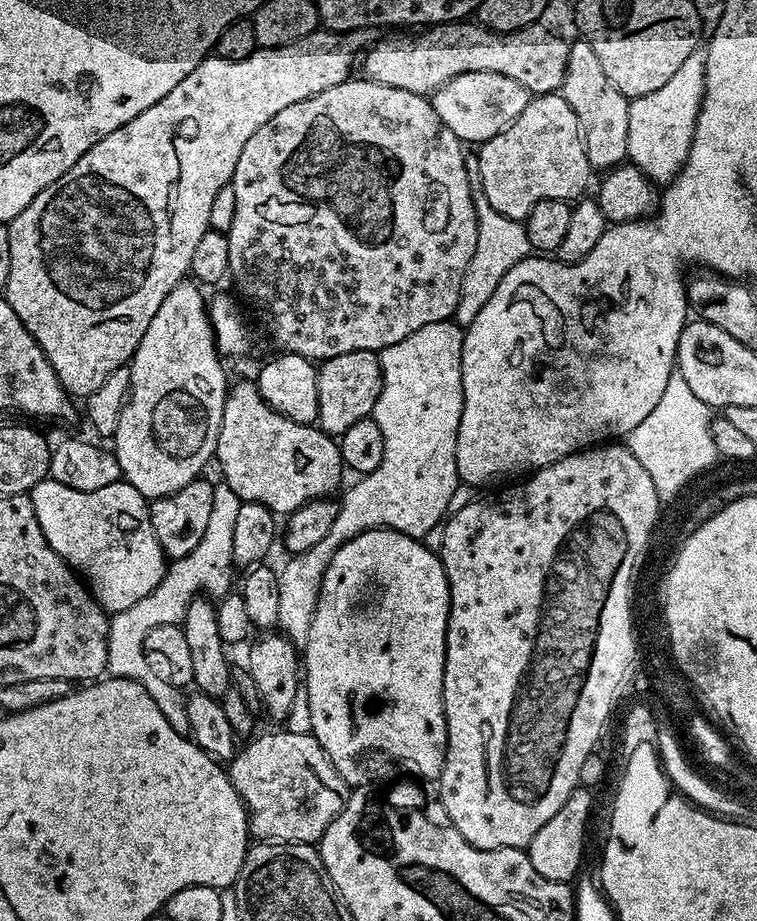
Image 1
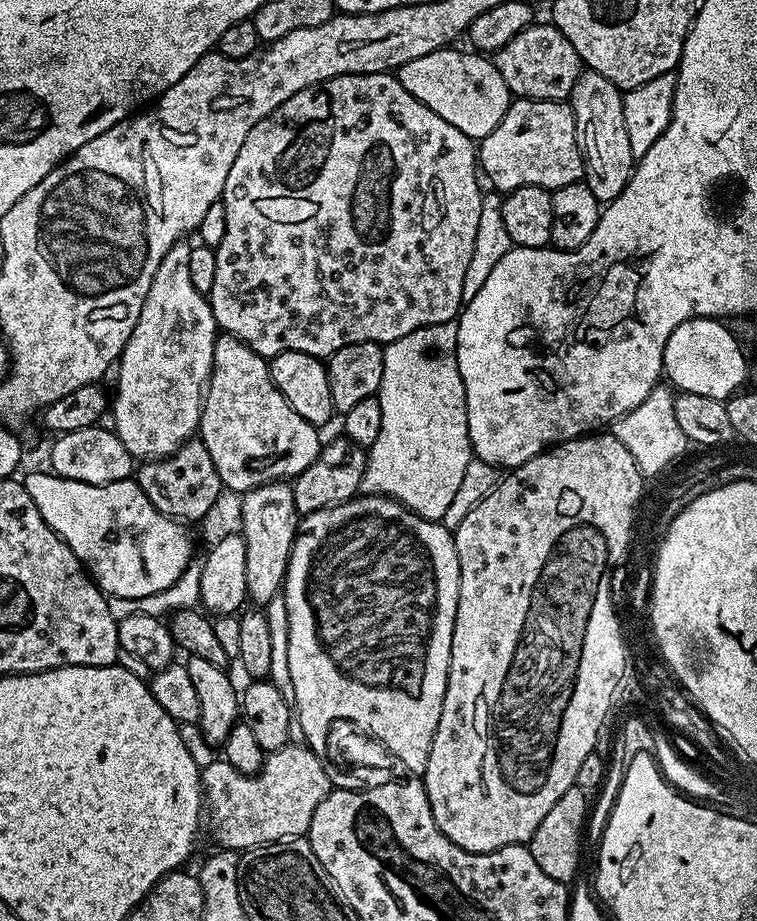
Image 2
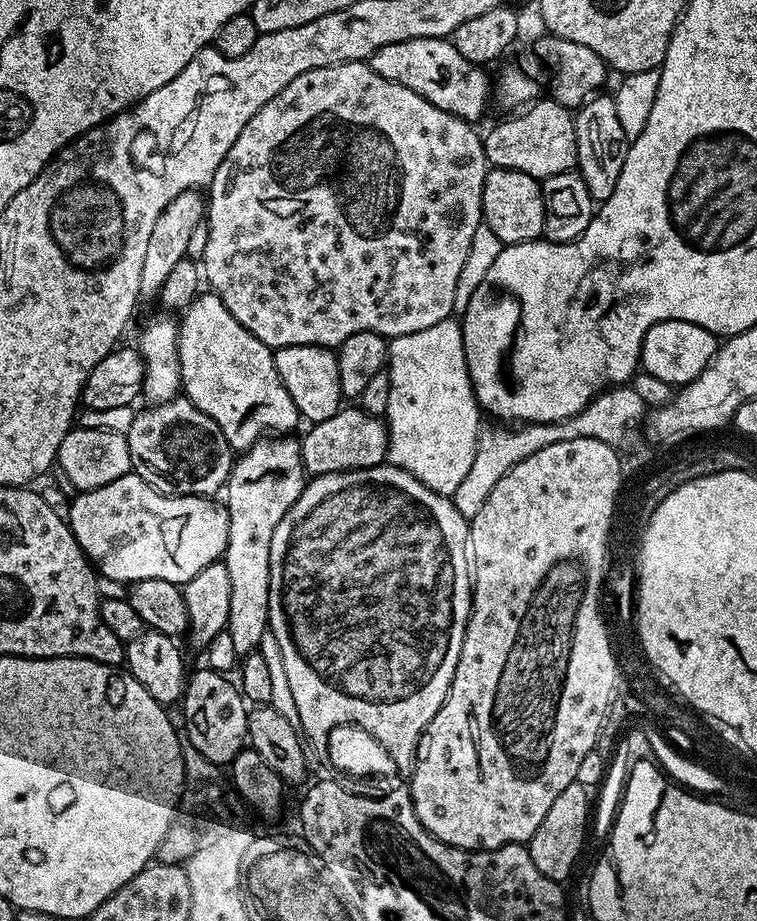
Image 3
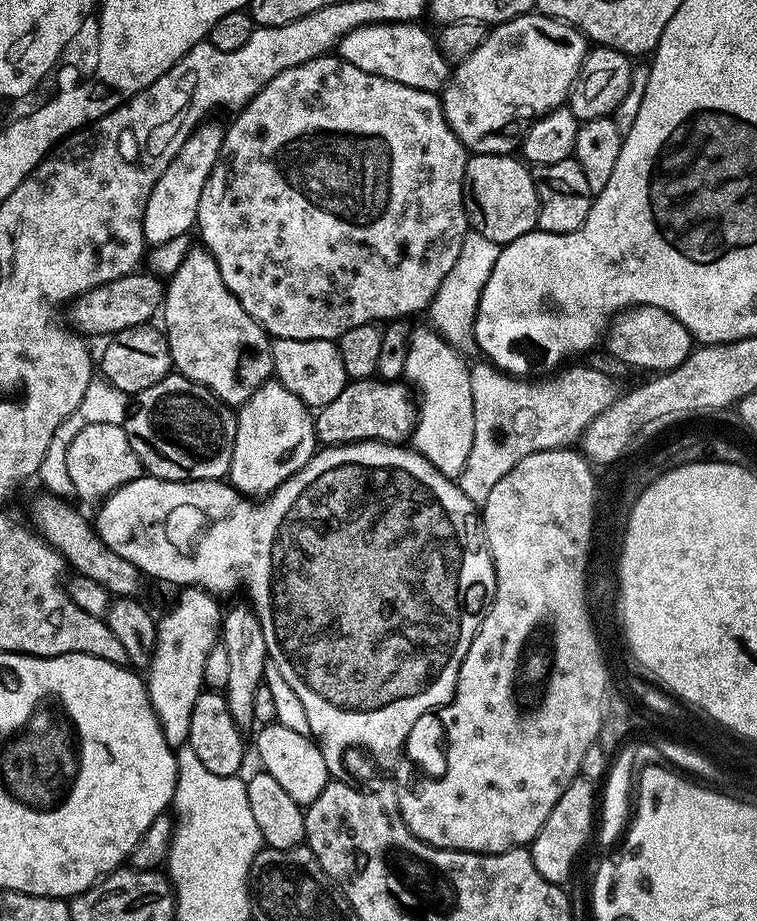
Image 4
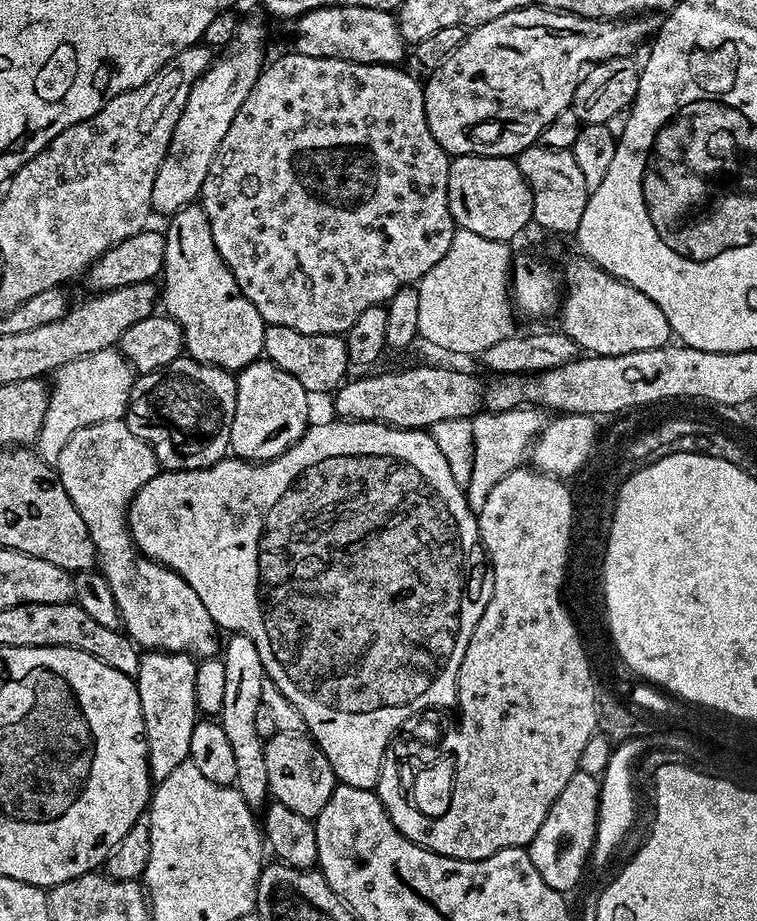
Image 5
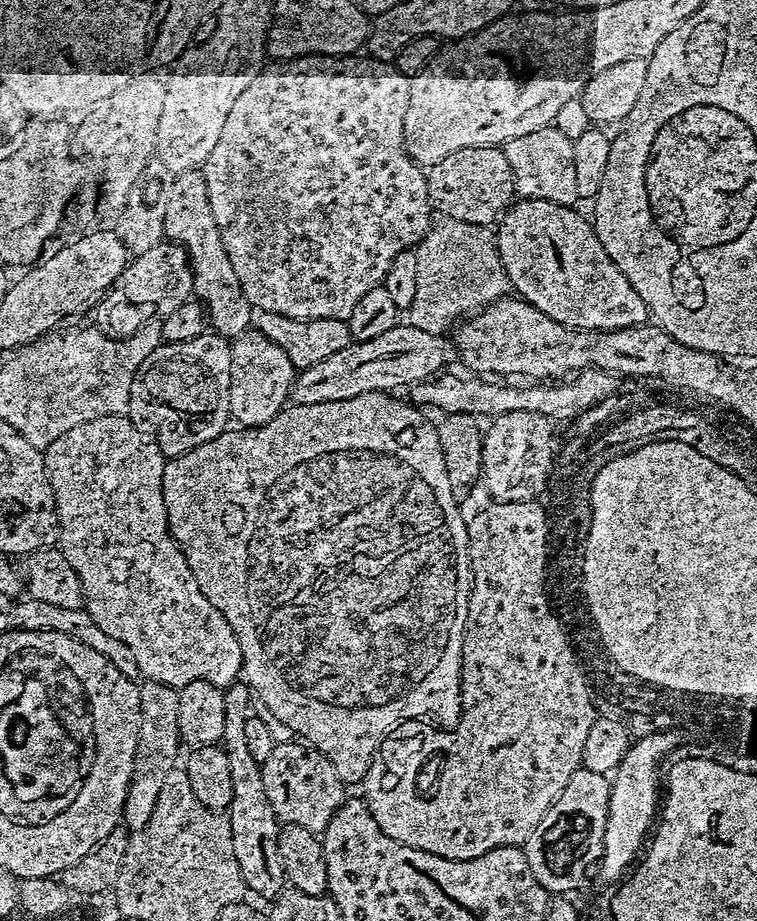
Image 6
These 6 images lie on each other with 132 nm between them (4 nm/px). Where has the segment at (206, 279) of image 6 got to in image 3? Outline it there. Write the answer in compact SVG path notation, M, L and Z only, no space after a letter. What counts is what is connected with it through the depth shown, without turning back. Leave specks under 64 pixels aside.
M204 290L196 299L183 309L179 317L178 327L178 362L180 363L180 387L183 395L188 397L202 414L210 414L214 422L218 422L218 430L232 447L233 453L239 454L253 448L259 440L275 437L277 434L288 434L296 423L301 423L300 411L294 406L286 386L282 386L282 378L278 378L276 357L273 349L258 342L230 310L216 297L215 292Z

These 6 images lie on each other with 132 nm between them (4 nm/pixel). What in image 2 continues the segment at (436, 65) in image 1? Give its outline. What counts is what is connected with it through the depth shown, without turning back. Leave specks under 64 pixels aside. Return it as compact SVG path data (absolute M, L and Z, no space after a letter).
M534 22L522 34L510 38L506 46L495 52L494 63L513 97L525 100L567 101L582 71L578 50L551 22Z

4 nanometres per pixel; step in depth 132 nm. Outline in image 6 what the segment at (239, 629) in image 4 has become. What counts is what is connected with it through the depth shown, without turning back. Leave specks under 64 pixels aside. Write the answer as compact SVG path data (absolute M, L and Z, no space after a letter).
M237 682L224 689L224 701L226 730L222 747L230 761L230 779L234 785L234 798L226 809L226 815L230 822L230 834L234 838L234 858L238 858L238 870L249 893L257 892L260 896L275 898L286 887L282 854L278 854L278 834L282 825L270 806L270 798L266 798L261 764L254 762L246 743L246 718L254 704L254 693L247 683Z

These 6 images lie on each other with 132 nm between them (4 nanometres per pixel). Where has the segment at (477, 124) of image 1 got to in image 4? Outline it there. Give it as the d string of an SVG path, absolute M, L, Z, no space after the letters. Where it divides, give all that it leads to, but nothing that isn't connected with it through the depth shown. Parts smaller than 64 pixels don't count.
M423 23L411 24L367 24L342 37L338 45L341 60L366 70L366 74L378 74L390 78L390 82L402 82L414 90L426 90L439 93L448 82L450 65L448 59L440 52L435 35L423 28Z

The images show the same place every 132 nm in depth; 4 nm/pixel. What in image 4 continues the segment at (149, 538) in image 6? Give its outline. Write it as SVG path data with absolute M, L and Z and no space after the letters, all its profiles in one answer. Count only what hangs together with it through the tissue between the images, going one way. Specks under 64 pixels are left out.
M92 425L72 442L66 452L67 473L74 482L74 490L79 499L103 501L105 496L116 492L122 486L137 480L142 475L140 459L126 438L126 430L121 425Z

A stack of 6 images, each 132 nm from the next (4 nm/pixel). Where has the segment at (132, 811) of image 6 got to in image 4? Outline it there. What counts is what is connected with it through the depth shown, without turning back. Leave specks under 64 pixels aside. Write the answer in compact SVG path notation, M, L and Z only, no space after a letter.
M184 586L179 589L180 597L172 604L172 609L156 621L156 649L152 665L146 670L146 687L152 703L154 714L158 718L158 726L162 726L162 734L166 742L174 750L179 750L188 742L190 734L190 714L194 714L194 702L198 702L204 688L204 671L206 670L206 654L220 640L222 627L222 607L215 595L205 592L203 588Z

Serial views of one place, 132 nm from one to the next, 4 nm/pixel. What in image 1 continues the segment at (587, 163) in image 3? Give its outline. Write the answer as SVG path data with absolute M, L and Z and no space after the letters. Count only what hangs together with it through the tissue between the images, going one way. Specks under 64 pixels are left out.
M583 38L573 39L568 46L566 58L566 78L562 82L559 95L570 102L570 110L574 110L574 118L578 118L580 133L584 139L586 158L594 170L615 168L628 160L626 150L626 133L630 127L629 97L623 96L606 78L598 57L594 54L594 46Z

